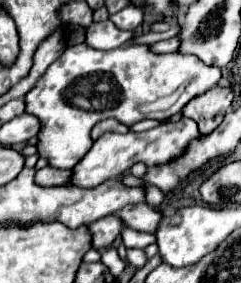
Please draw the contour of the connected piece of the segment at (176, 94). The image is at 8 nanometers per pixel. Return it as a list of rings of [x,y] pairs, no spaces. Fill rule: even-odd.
[[[86,43],[72,45],[72,47],[68,47],[68,49],[46,69],[46,73],[36,81],[36,85],[34,85],[34,87],[26,93],[26,97],[24,97],[24,101],[26,101],[26,113],[30,113],[30,115],[34,115],[34,117],[38,117],[38,119],[42,121],[42,131],[38,131],[38,135],[36,135],[36,137],[38,137],[38,143],[36,143],[36,147],[38,147],[38,157],[44,157],[50,167],[56,167],[56,169],[72,169],[72,167],[86,155],[86,151],[90,149],[90,141],[92,141],[90,131],[92,131],[92,127],[94,127],[98,121],[110,119],[110,117],[118,119],[118,121],[124,123],[124,125],[132,125],[132,123],[142,121],[142,119],[160,119],[160,121],[162,121],[162,119],[168,119],[168,117],[180,113],[182,107],[184,107],[192,97],[202,95],[202,93],[208,91],[210,87],[218,85],[218,81],[220,81],[220,67],[208,67],[208,65],[204,65],[200,59],[196,59],[194,55],[182,55],[182,53],[164,53],[164,55],[158,55],[158,53],[152,53],[152,51],[148,49],[148,45],[122,45],[122,47],[116,47],[116,49],[110,49],[110,51],[94,51],[94,49],[88,47]]]

